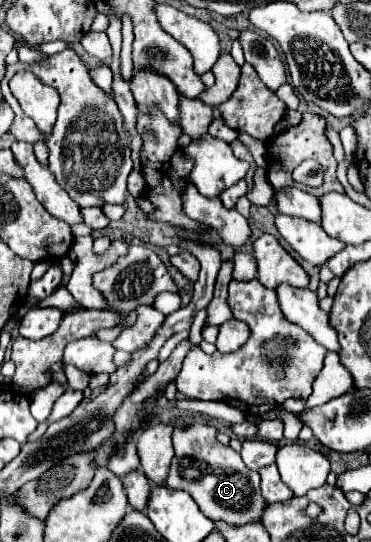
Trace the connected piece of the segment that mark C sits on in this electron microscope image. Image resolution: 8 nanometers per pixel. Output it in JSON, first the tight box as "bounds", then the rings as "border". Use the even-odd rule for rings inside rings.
{"bounds":[167,424,267,526],"border":[[[189,424],[173,430],[175,458],[171,462],[167,486],[171,490],[189,492],[201,512],[213,522],[225,522],[231,526],[259,522],[261,510],[267,506],[259,490],[259,474],[249,470],[235,450],[219,444],[215,434],[217,430],[205,424]]]}

